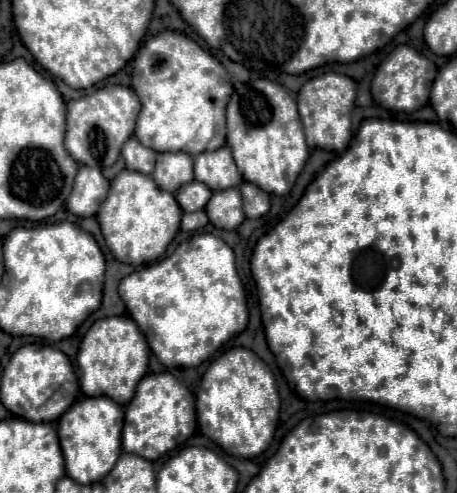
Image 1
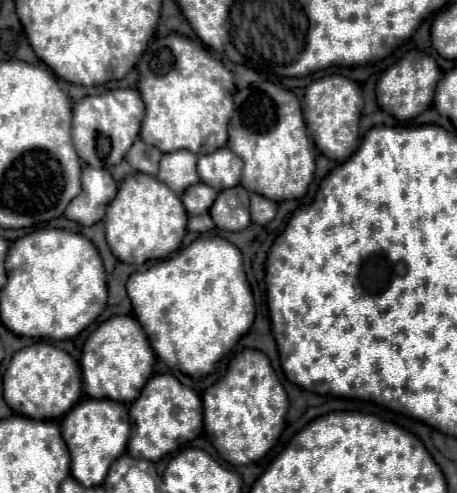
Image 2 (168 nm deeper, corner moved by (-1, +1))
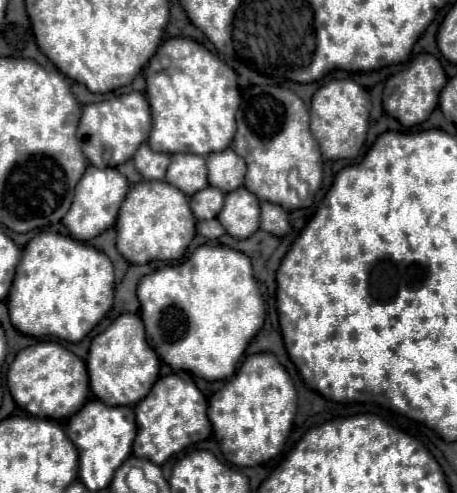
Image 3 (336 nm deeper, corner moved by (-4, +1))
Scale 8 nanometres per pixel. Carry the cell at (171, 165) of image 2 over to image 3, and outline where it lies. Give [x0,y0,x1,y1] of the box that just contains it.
[166,154,208,196]

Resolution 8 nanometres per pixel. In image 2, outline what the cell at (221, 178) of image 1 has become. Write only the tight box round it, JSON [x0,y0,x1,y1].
[197,146,243,192]

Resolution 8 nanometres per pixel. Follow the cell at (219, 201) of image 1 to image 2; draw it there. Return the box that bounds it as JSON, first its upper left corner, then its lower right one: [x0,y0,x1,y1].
[209,186,251,232]

